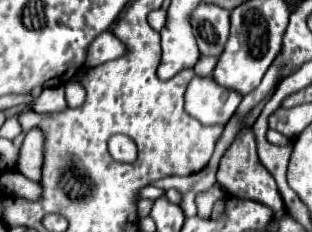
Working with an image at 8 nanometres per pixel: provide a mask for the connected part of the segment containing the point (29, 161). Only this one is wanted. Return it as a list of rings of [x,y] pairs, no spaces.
[[[39,128],[28,132],[28,138],[24,138],[20,156],[18,156],[18,170],[30,180],[40,180],[40,166],[42,166],[42,154],[44,154],[44,136]]]

